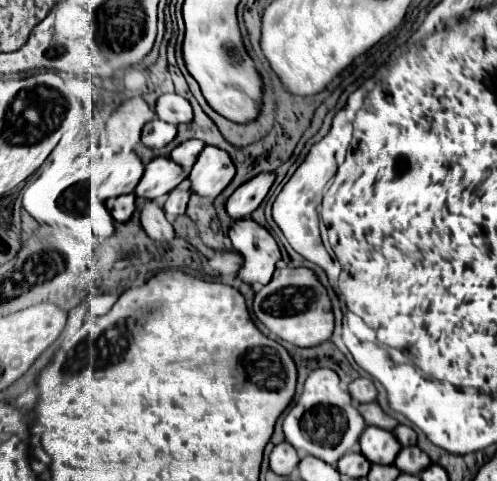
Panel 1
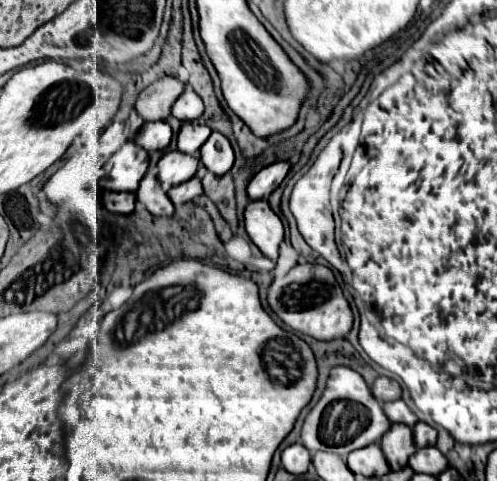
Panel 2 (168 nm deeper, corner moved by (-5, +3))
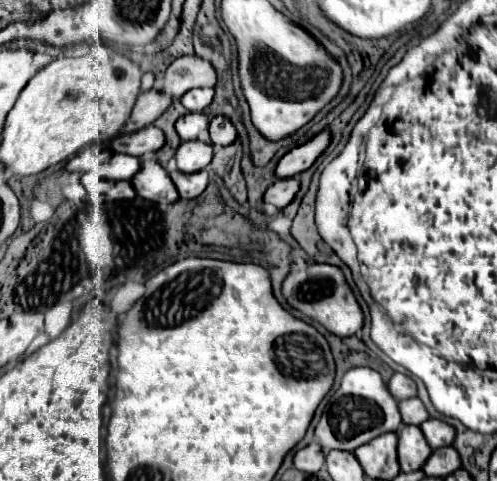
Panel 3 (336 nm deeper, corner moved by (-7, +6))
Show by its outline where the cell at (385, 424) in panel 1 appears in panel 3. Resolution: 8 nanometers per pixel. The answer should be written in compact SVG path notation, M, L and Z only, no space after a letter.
M419 398L401 400L401 402L399 402L399 412L401 412L403 424L415 424L415 426L419 426L421 422L425 422L425 420L429 418L429 414L427 414L427 410L423 408L423 404L421 404Z

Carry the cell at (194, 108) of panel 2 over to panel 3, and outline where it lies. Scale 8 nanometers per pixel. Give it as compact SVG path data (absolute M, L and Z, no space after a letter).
M195 88L181 98L181 104L189 112L203 112L211 104L211 100L213 100L213 88Z

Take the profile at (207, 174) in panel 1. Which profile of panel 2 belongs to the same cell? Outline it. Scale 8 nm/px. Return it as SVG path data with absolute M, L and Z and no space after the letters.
M213 131L209 135L209 139L205 141L205 145L201 147L199 153L201 153L201 163L215 175L225 175L235 161L229 139L219 131Z

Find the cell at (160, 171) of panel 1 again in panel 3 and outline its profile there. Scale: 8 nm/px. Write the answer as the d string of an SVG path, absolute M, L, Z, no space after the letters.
M193 140L193 142L181 142L181 146L175 152L175 166L183 174L199 172L203 170L213 158L211 144Z

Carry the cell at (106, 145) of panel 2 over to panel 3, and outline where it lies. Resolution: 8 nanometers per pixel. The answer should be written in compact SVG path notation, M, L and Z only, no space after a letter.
M155 88L139 94L139 98L131 110L131 116L127 118L127 124L123 124L123 128L121 128L121 134L131 134L135 130L141 130L141 128L153 124L167 110L169 104L171 104L171 98L167 98L165 94L159 94Z

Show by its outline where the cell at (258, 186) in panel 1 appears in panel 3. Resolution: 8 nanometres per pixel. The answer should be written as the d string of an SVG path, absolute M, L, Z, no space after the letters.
M323 130L321 134L317 134L315 138L311 138L307 144L297 146L293 150L289 150L277 164L275 168L275 178L293 178L295 174L307 170L317 156L327 148L329 144L329 132Z

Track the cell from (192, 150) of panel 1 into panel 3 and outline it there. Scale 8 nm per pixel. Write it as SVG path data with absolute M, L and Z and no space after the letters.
M185 114L177 120L175 128L177 128L177 134L183 142L187 140L207 140L207 126L209 126L209 118L207 114Z

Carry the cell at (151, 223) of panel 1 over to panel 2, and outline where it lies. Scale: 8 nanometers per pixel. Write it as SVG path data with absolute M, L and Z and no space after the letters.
M145 175L139 183L137 189L137 201L141 201L149 213L153 213L155 217L171 217L173 215L173 203L167 195L167 191L163 191L161 183L157 181L155 175Z

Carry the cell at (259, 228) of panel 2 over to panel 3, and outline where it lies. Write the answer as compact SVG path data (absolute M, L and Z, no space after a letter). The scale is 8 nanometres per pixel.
M295 178L277 180L273 186L267 188L267 192L263 196L263 202L273 204L277 210L283 210L293 200L297 190L299 190L299 180L295 180Z

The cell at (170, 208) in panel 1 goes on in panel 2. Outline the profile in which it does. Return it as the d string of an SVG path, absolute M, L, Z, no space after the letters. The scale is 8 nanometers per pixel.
M197 177L181 183L181 185L175 185L169 189L169 197L175 205L181 205L181 203L187 203L187 201L193 201L195 197L199 197L203 193L203 185Z

